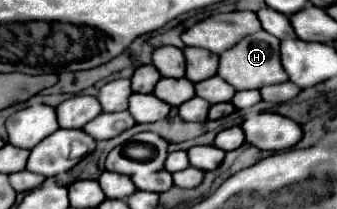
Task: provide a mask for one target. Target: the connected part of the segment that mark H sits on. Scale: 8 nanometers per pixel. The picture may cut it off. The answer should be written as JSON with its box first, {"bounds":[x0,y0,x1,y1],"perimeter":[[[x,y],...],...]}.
{"bounds":[218,30,288,90],"perimeter":[[[260,30],[256,34],[246,36],[244,40],[240,40],[236,46],[232,46],[230,50],[226,50],[224,54],[220,54],[220,68],[218,74],[232,84],[236,90],[252,90],[252,88],[262,88],[266,84],[246,84],[246,82],[286,82],[288,74],[284,72],[282,64],[280,64],[280,40],[274,38],[272,34]]]}

